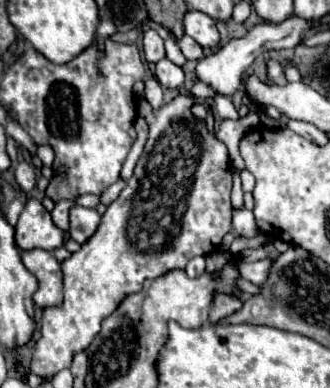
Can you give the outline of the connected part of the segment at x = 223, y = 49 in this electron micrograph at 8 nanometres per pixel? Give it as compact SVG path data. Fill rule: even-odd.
M291 17L291 19L283 21L283 23L259 23L245 37L231 39L227 45L221 45L215 51L211 51L209 55L205 55L203 59L199 59L199 63L195 67L195 73L197 73L199 81L209 85L215 93L233 95L233 93L237 93L241 89L243 73L247 71L247 67L253 63L253 59L257 55L261 55L263 51L269 51L269 49L295 47L301 41L301 33L307 31L307 29L309 29L309 21L303 21L299 17Z

